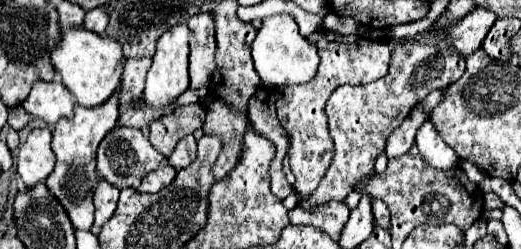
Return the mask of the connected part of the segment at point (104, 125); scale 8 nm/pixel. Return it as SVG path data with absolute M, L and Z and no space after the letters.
M114 94L100 108L80 108L76 106L74 120L60 120L52 132L52 152L56 156L56 166L46 178L46 186L52 196L64 206L74 228L90 230L94 224L94 192L98 188L96 174L96 150L102 138L116 128L118 120L118 96Z

